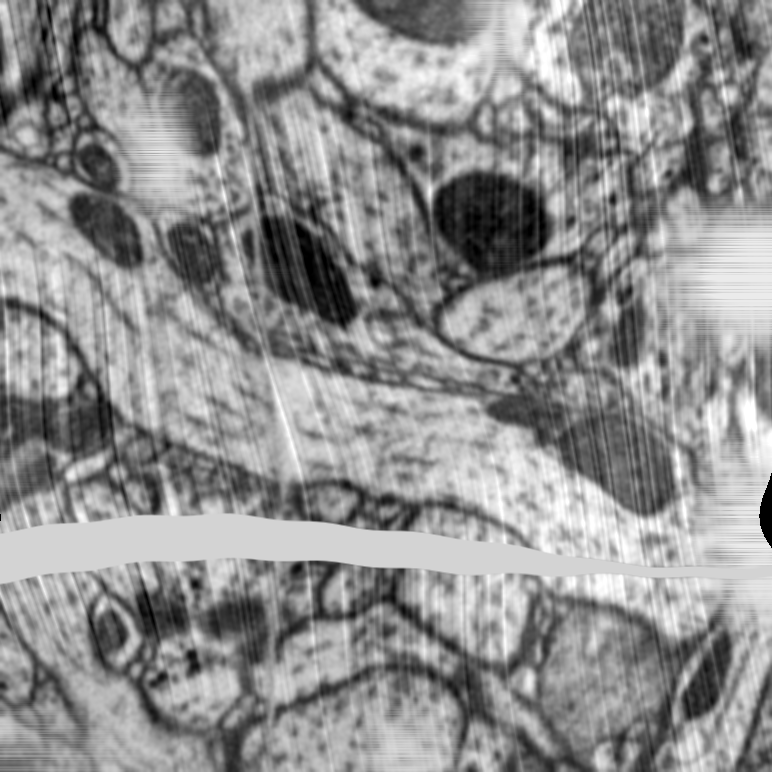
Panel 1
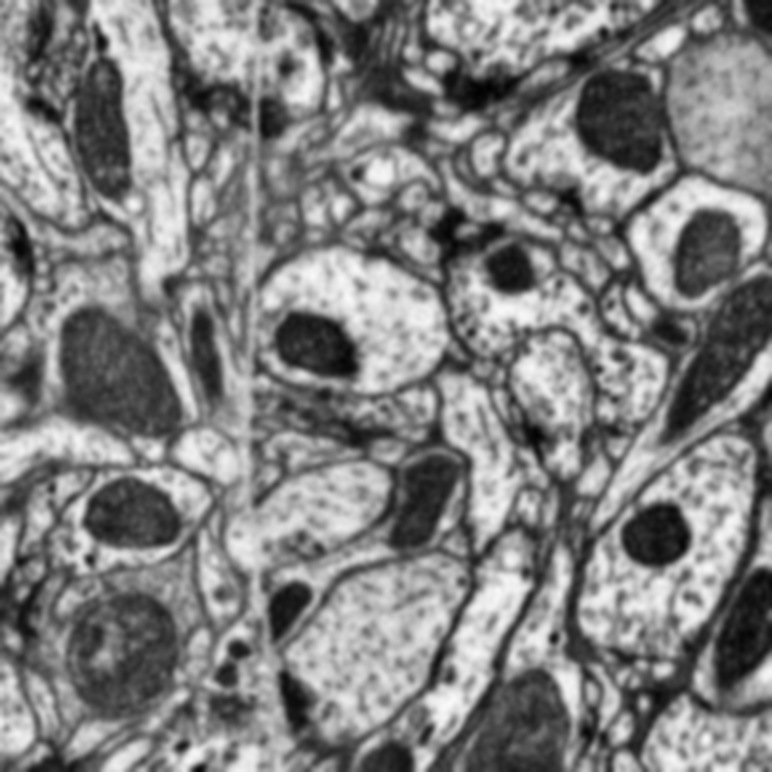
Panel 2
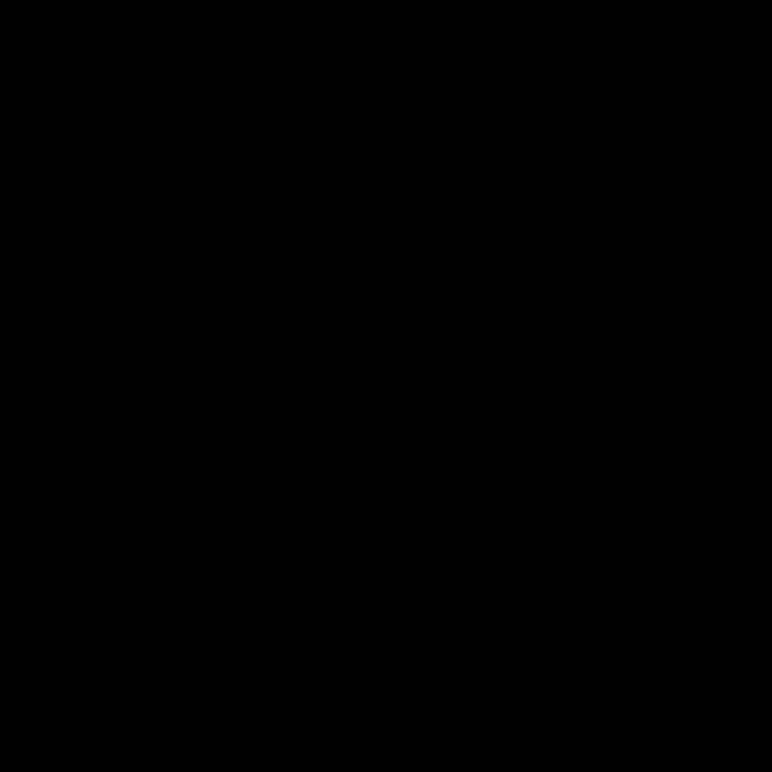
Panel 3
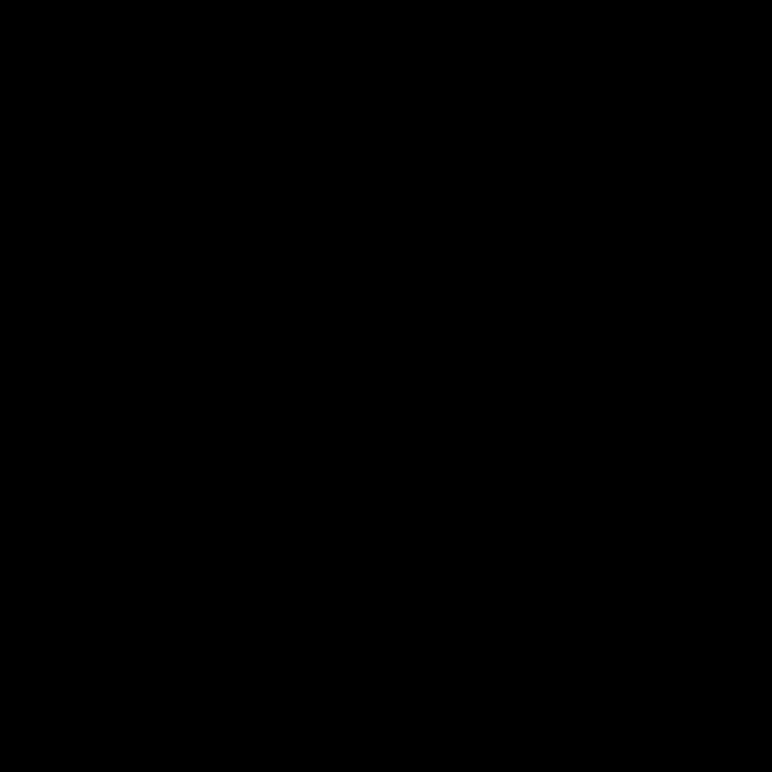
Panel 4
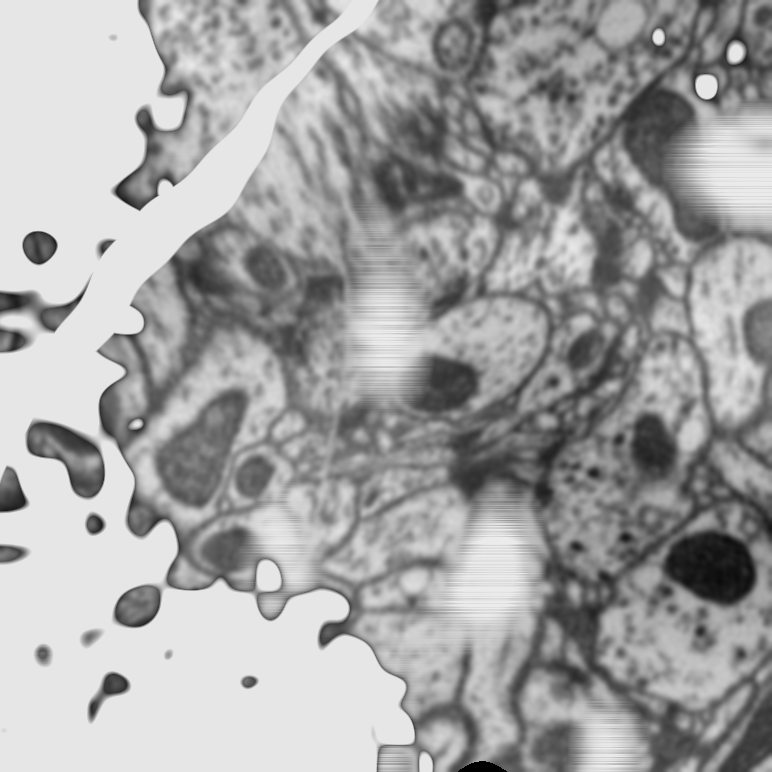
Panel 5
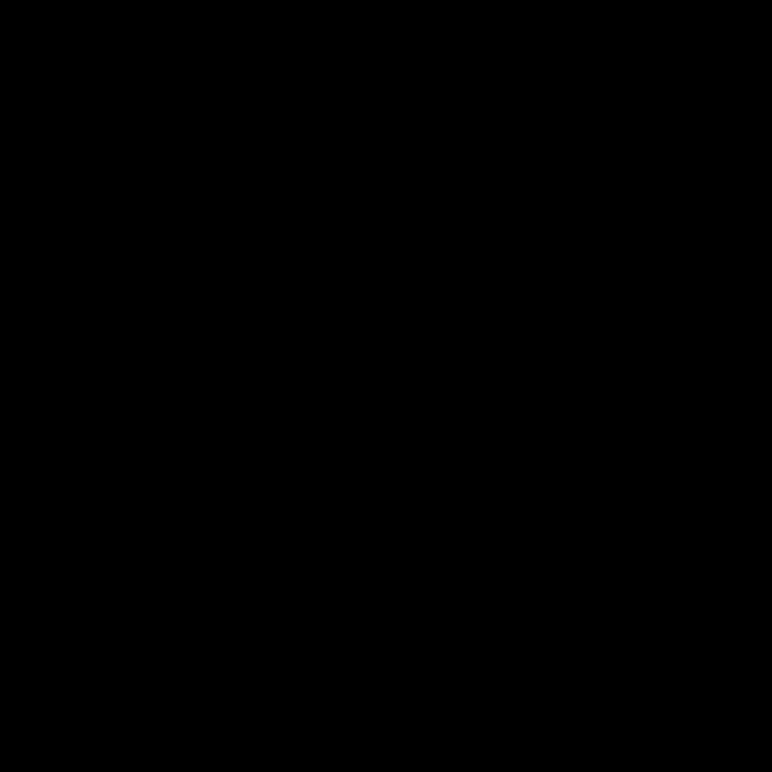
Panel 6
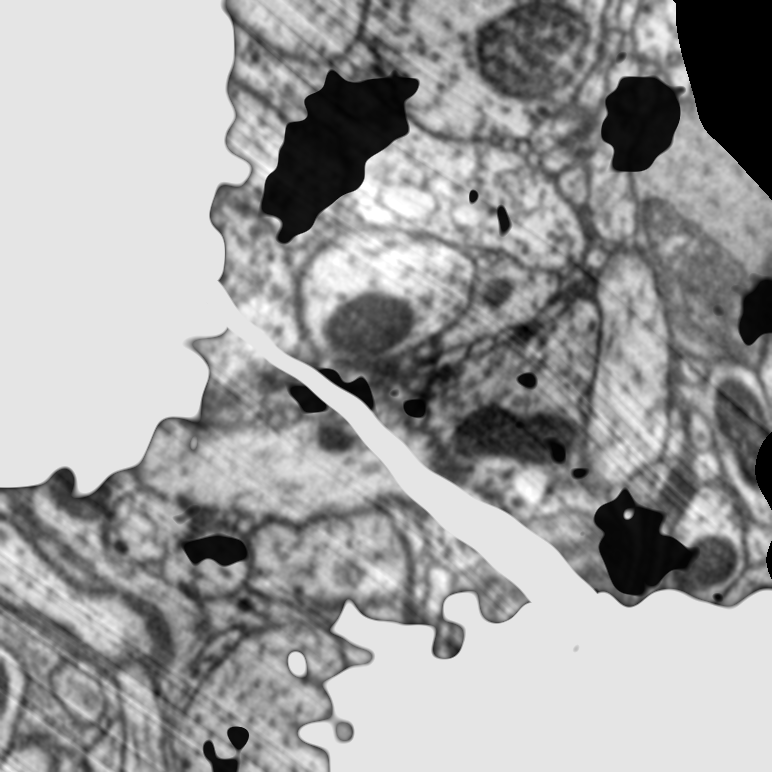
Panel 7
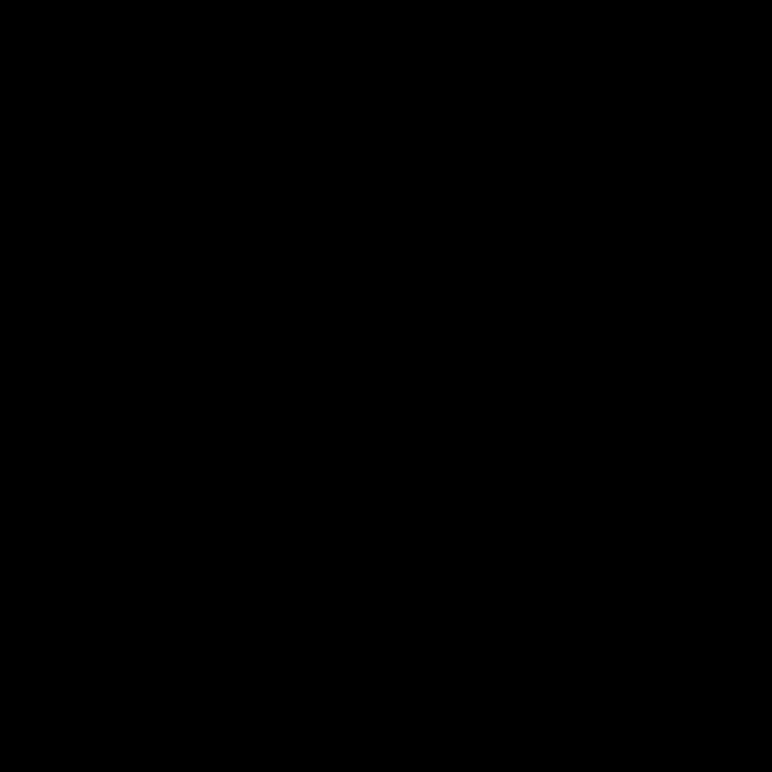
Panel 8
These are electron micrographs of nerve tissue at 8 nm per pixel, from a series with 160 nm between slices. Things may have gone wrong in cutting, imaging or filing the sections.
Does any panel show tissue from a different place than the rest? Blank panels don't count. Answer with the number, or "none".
none

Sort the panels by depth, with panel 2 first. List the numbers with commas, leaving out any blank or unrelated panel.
2, 5, 7, 1

